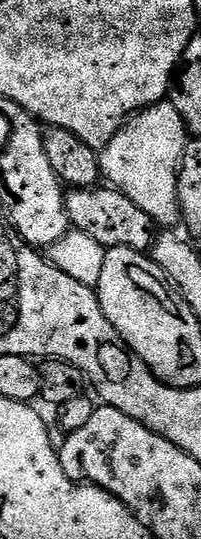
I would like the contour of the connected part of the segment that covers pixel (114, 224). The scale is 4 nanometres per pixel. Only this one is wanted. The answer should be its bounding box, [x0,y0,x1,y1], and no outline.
[66,187,157,250]

